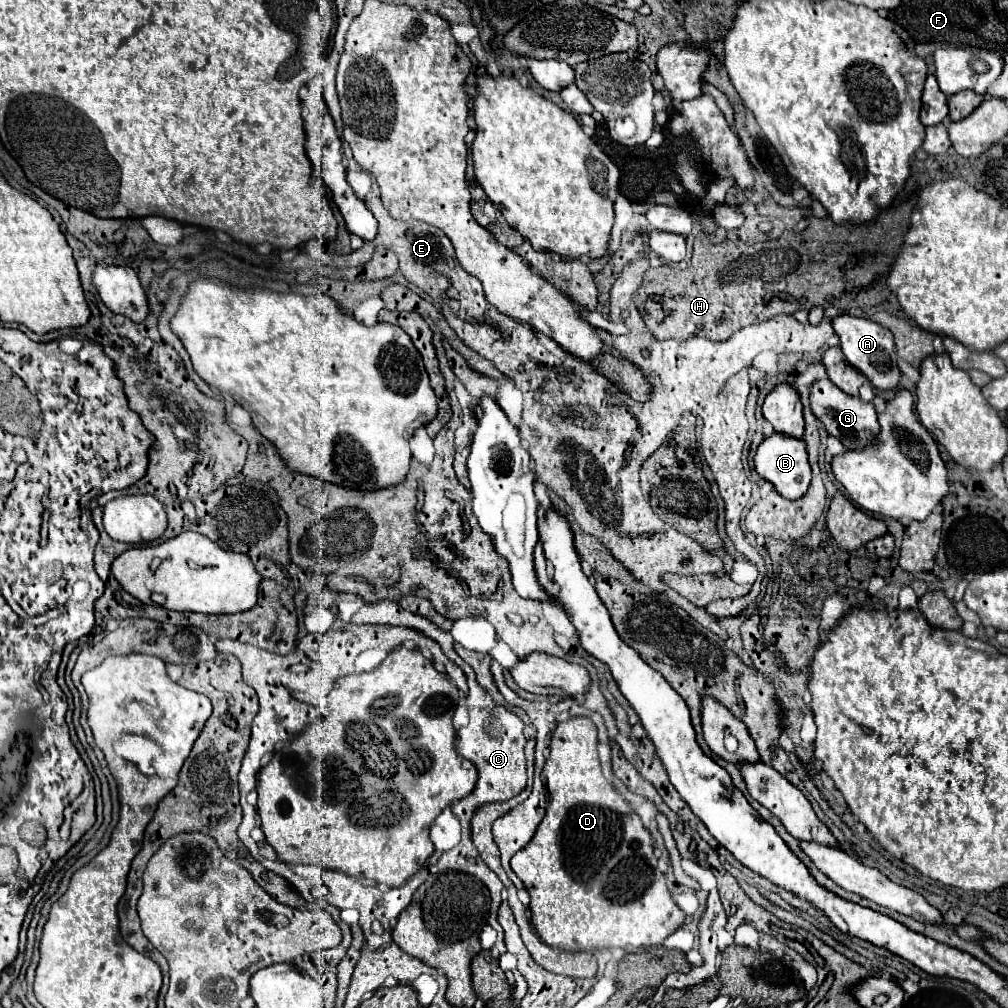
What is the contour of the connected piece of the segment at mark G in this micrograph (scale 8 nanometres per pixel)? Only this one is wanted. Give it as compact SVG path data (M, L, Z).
M817 380L811 384L811 412L825 424L827 432L841 440L845 448L863 448L869 444L871 436L877 434L879 422L875 414L875 406L871 402L863 402L859 398L853 398L839 390L833 382L829 380Z

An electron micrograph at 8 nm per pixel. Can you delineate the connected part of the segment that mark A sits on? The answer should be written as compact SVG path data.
M839 314L831 320L835 334L841 338L841 348L845 350L845 358L851 366L855 366L859 372L867 374L871 384L879 390L891 390L899 384L899 366L897 366L897 356L895 356L895 344L891 332L867 318L853 318L849 314Z

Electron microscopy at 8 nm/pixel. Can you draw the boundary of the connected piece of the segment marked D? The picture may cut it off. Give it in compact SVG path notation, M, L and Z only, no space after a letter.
M587 718L559 722L551 734L549 758L543 768L549 792L547 814L533 840L511 858L513 872L525 884L531 904L531 922L539 938L567 952L591 948L659 946L683 922L685 914L673 902L663 872L657 870L651 836L627 800L605 780L597 758L597 728Z

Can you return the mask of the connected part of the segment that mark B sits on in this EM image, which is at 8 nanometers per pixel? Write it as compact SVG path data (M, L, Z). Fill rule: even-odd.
M773 434L771 438L765 438L755 454L755 470L757 474L771 482L773 488L787 500L797 500L799 496L805 496L809 482L811 482L811 466L807 462L807 450L805 442L797 438L789 438L785 434Z

